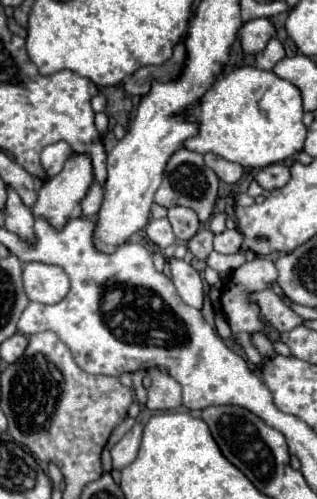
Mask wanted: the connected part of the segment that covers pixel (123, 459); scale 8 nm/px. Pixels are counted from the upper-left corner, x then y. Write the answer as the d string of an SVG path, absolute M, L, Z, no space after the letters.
M136 422L134 428L132 428L128 434L124 434L124 436L120 438L120 442L116 442L114 448L110 450L114 468L120 470L120 468L128 466L128 464L136 458L138 448L140 448L140 438L142 438L142 424Z

